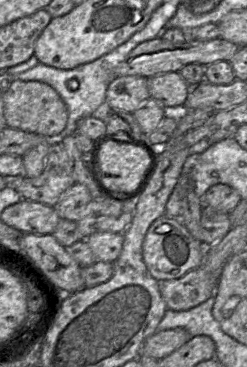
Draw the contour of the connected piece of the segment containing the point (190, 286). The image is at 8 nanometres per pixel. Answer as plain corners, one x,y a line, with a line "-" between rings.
201,265
181,278
158,282
167,308
174,311
186,311
213,296
218,280

